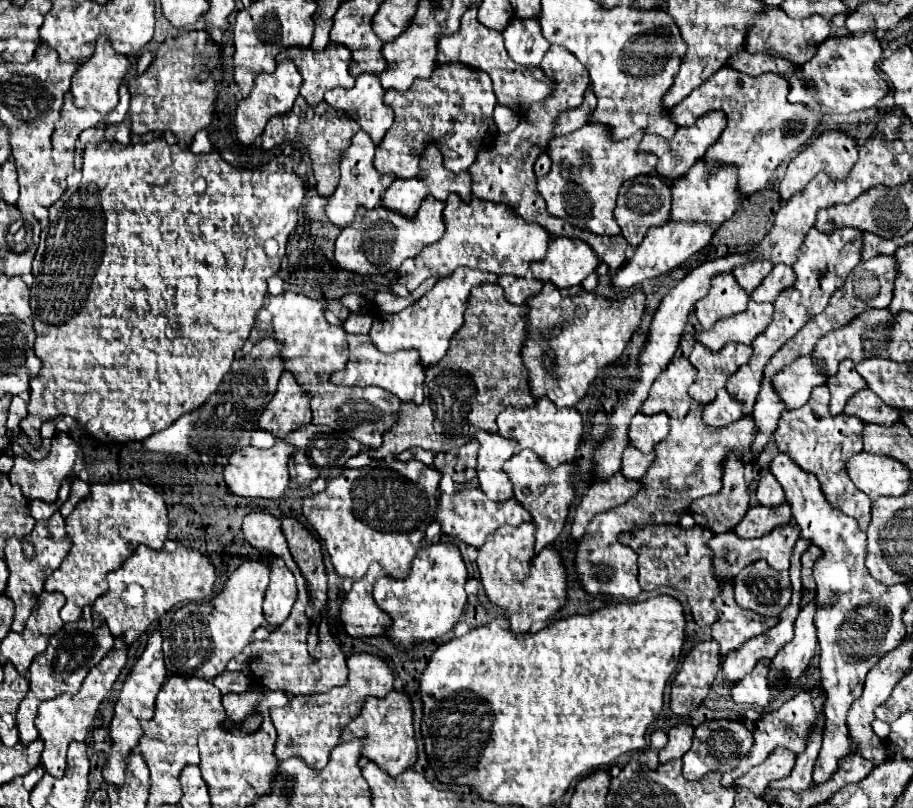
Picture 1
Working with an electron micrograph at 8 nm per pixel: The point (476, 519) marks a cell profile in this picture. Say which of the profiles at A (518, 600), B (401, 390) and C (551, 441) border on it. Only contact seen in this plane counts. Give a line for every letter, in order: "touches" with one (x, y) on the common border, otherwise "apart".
A: touches (500, 526)
B: apart
C: apart

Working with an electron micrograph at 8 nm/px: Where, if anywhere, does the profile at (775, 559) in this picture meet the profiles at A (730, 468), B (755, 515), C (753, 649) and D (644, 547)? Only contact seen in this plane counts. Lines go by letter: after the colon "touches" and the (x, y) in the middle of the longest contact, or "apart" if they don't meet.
A: touches (723, 531)
B: touches (761, 535)
C: touches (791, 553)
D: touches (712, 559)

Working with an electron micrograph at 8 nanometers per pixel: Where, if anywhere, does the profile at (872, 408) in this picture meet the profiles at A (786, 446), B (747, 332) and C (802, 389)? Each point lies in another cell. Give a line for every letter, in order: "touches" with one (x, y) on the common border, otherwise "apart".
A: touches (855, 416)
B: apart
C: apart

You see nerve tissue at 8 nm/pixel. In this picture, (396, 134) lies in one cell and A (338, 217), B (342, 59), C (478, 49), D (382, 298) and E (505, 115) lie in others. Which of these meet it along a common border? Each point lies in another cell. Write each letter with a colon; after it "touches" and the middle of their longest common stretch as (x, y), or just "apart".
A: touches (377, 169)
B: apart
C: touches (475, 70)
D: apart
E: touches (493, 118)

